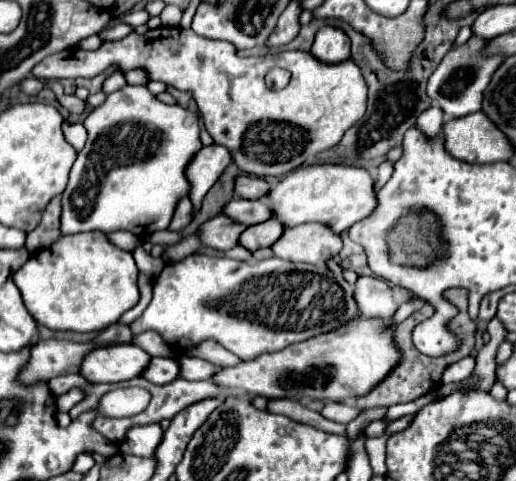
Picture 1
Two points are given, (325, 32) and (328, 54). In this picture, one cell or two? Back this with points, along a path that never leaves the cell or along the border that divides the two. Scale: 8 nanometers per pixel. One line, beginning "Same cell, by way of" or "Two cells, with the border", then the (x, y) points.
Same cell, by way of (334, 50)

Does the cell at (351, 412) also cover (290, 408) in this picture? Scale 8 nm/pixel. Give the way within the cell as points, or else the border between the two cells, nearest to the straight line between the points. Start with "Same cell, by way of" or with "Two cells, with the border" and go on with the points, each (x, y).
Two cells, with the border (318, 409), (318, 411), (326, 419), (329, 419), (330, 421), (335, 421), (336, 423), (347, 425)

